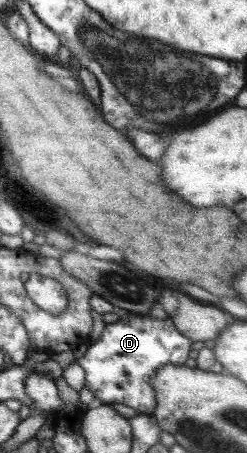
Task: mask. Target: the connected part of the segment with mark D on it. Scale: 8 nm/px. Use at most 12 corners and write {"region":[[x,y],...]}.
{"region":[[123,315],[77,353],[96,403],[156,406],[156,369],[189,341],[169,319]]}

